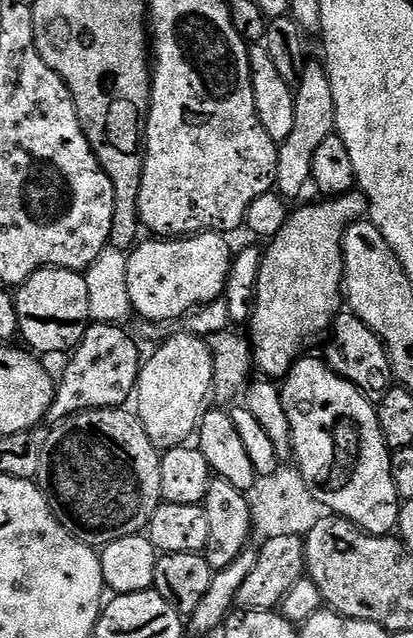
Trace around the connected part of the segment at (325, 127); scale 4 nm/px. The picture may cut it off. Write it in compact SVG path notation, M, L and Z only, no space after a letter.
M307 61L303 65L302 77L298 79L294 90L294 103L296 113L292 123L292 132L289 133L288 140L284 140L279 145L274 177L277 193L286 200L300 197L305 192L306 186L308 190L312 182L310 173L316 151L319 150L320 144L324 144L324 140L328 140L335 133L336 112L332 100L332 84L325 65L321 61Z

